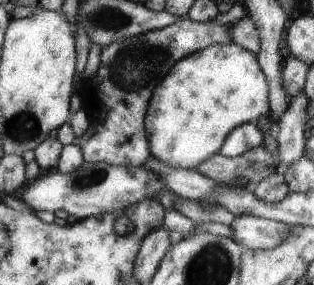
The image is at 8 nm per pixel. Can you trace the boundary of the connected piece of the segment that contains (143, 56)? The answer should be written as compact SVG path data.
M179 17L176 22L160 28L116 40L108 46L103 46L100 54L100 63L95 75L86 82L83 96L84 108L89 113L93 130L92 136L81 147L84 161L89 163L106 163L116 166L142 166L150 157L150 142L146 136L146 114L152 94L160 81L170 72L171 68L181 58L193 52L198 52L212 44L228 44L233 42L230 38L230 28L234 22L216 24L216 22L196 22L190 17Z

